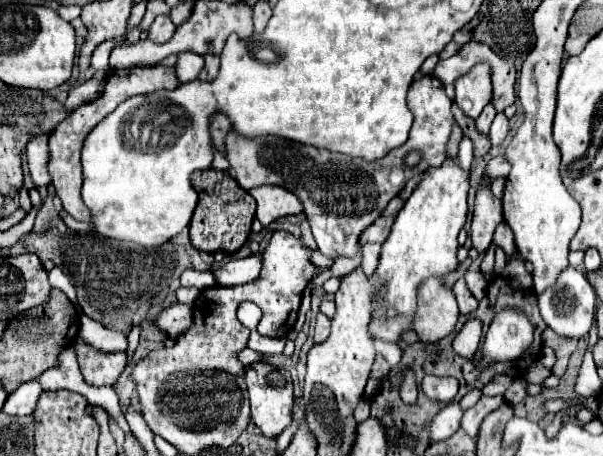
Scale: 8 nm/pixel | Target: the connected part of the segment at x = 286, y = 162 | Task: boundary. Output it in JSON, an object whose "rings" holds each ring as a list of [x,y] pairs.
{"rings":[[[433,75],[413,81],[407,105],[415,115],[409,139],[405,145],[389,151],[383,159],[367,163],[359,157],[287,139],[239,139],[239,135],[231,131],[225,139],[231,175],[245,191],[259,185],[291,189],[303,203],[303,213],[307,215],[319,251],[331,261],[339,257],[355,257],[361,251],[361,233],[383,213],[387,203],[403,189],[403,185],[411,177],[425,173],[429,167],[439,167],[447,159],[447,143],[455,117],[443,83]]]}

